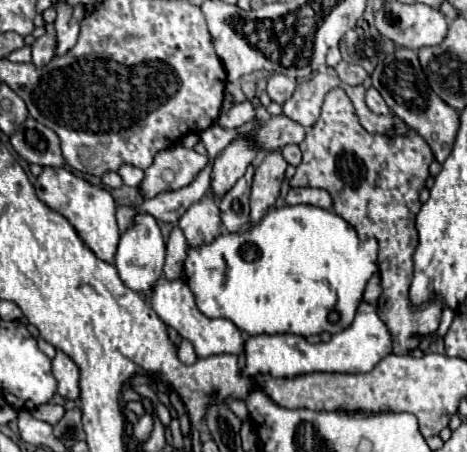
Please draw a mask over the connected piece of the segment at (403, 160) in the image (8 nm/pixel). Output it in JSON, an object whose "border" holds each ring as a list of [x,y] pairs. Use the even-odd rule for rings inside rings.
{"border":[[[333,89],[325,95],[325,103],[321,109],[321,117],[317,123],[307,129],[305,141],[299,145],[303,153],[303,161],[297,167],[297,173],[289,181],[291,187],[319,187],[325,189],[333,199],[333,211],[343,217],[357,233],[359,237],[375,237],[379,243],[379,275],[381,275],[381,287],[383,293],[377,303],[377,315],[387,325],[393,341],[393,353],[395,355],[409,355],[415,351],[423,337],[435,333],[441,323],[441,313],[447,307],[445,301],[435,299],[421,303],[415,307],[409,299],[409,275],[413,275],[413,253],[417,247],[417,229],[415,229],[415,215],[421,209],[419,193],[425,187],[425,179],[429,177],[429,165],[433,161],[433,153],[429,145],[423,141],[421,135],[417,135],[413,129],[409,129],[405,135],[373,135],[367,133],[355,111],[353,103],[349,101],[347,93],[343,89]]]}

